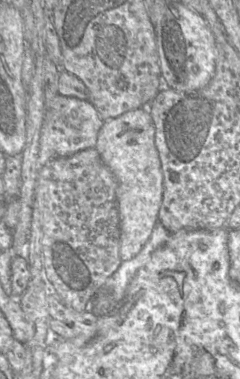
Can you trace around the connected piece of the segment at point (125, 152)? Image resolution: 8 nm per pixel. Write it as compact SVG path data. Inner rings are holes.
M133 109L104 121L95 148L117 180L119 253L121 260L126 261L136 256L149 239L158 221L163 197L163 173L155 146L155 124L148 109Z

